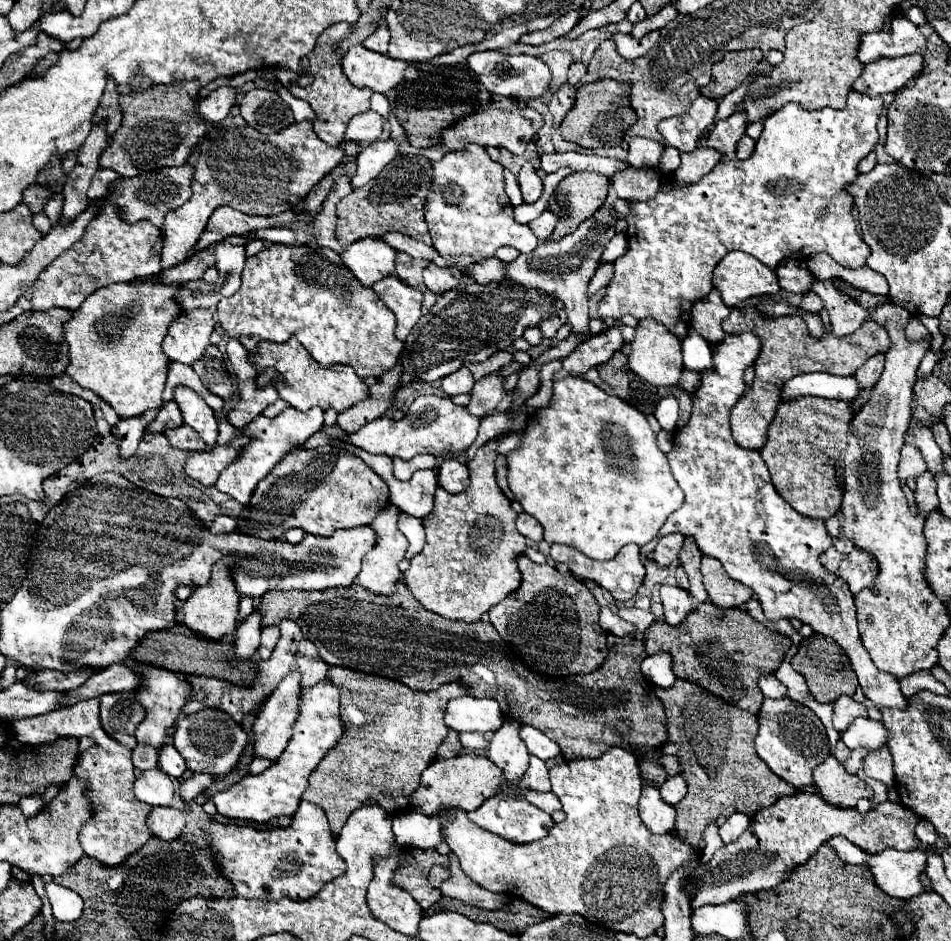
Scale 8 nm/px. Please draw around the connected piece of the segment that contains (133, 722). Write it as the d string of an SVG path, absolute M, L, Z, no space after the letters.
M135 691L125 693L105 693L101 699L101 723L103 729L123 745L131 749L137 747L135 729L145 719L145 709L135 697Z

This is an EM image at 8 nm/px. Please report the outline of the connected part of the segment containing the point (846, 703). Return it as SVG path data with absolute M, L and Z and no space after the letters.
M841 695L837 701L833 701L833 727L843 733L849 723L855 719L855 717L861 717L861 715L867 715L867 709L863 703L857 703L855 699L847 697L847 695Z

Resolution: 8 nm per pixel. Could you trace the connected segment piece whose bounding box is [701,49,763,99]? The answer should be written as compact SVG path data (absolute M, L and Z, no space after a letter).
M759 49L727 53L719 63L713 65L711 81L701 89L701 95L711 99L725 97L759 69L761 59L763 53Z

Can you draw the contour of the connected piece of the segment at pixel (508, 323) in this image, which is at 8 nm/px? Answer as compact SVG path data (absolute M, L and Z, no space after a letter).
M491 281L487 285L473 283L451 289L439 297L429 313L411 329L401 353L401 383L407 385L413 379L431 383L455 373L461 365L485 361L495 351L505 349L519 339L525 327L537 327L537 323L551 313L551 301L543 301L539 289L517 285L517 281Z

